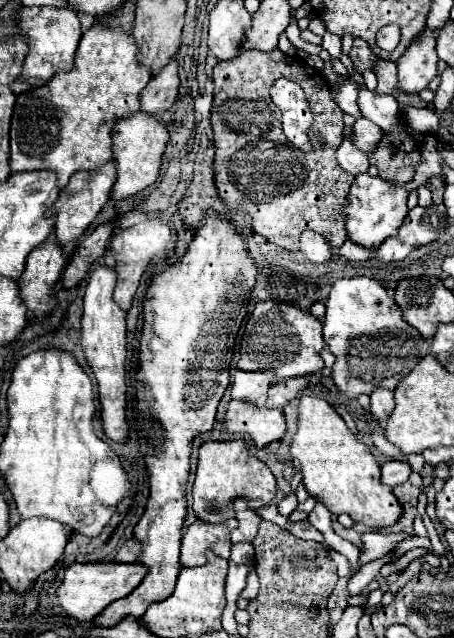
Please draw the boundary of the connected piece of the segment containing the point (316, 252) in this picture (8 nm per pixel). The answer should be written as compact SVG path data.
M305 231L301 235L301 251L303 251L305 259L313 261L313 263L325 263L331 259L331 247L329 247L327 239L313 231Z

